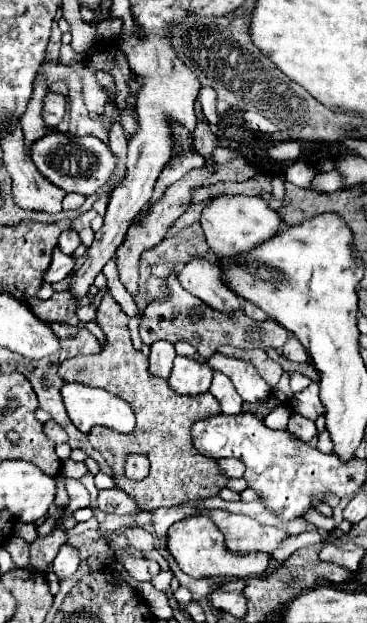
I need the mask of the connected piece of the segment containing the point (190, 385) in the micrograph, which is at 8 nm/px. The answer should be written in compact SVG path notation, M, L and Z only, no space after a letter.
M175 357L169 385L181 395L199 395L209 389L211 379L213 369L207 363L199 363L187 357Z

